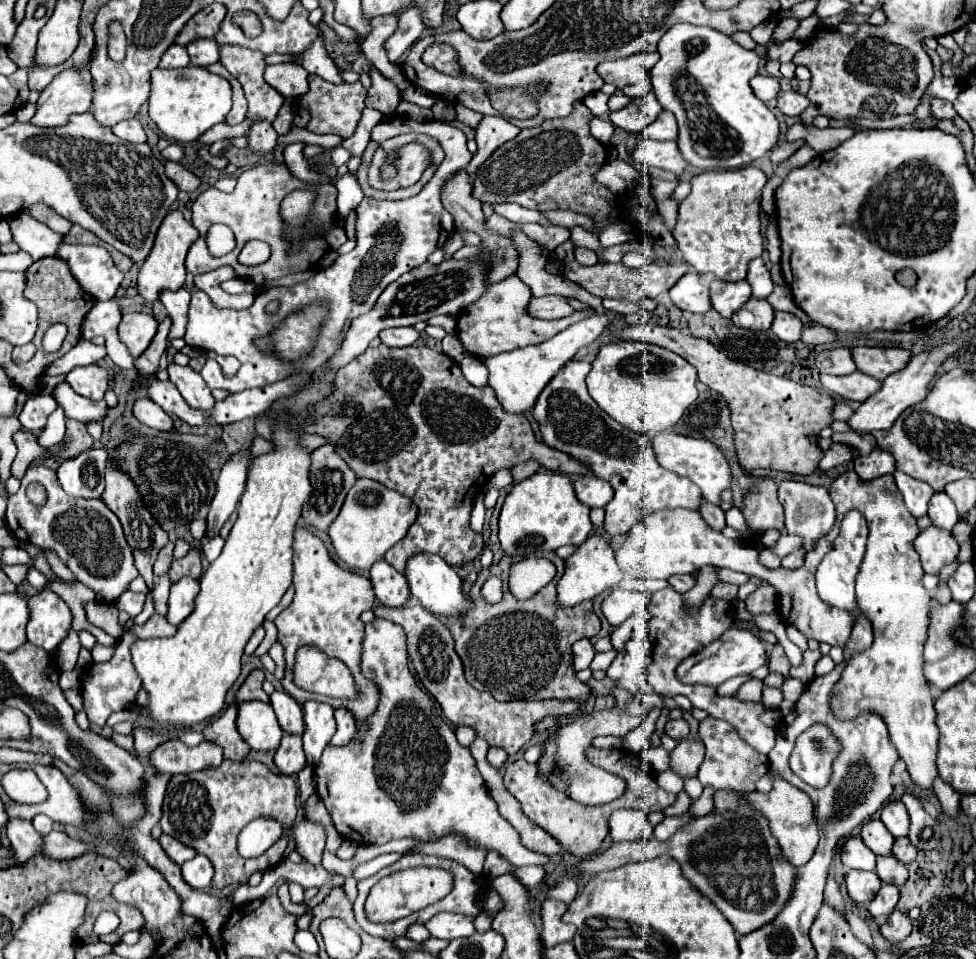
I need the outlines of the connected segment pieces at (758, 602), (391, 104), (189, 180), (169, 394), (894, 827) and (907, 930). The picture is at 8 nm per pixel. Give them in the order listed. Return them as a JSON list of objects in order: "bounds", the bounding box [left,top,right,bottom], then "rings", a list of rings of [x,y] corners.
[{"bounds":[745,584,777,616],"rings":[[[769,584],[759,586],[747,600],[745,600],[745,608],[749,614],[757,616],[757,614],[771,614],[777,610],[777,590]]]},{"bounds":[365,68,399,116],"rings":[[[369,68],[369,76],[371,76],[371,88],[365,100],[367,108],[375,108],[387,116],[395,114],[397,106],[399,106],[399,88],[387,80],[385,76],[381,76],[381,72],[377,68]]]},{"bounds":[165,160,199,192],"rings":[[[165,160],[165,174],[177,184],[179,190],[193,192],[193,190],[199,186],[199,178],[193,176],[193,174],[191,174],[183,164],[179,164],[179,162]]]},{"bounds":[147,380,205,426],"rings":[[[159,380],[147,382],[147,396],[151,400],[155,400],[169,416],[177,416],[191,426],[203,426],[205,424],[205,414],[199,412],[199,410],[193,410],[183,400],[183,396],[179,394],[177,386],[171,380],[167,380],[167,382],[159,382]]]},{"bounds":[881,800,909,838],"rings":[[[895,800],[895,802],[889,802],[883,806],[881,810],[881,822],[887,826],[887,830],[899,838],[899,836],[907,836],[907,830],[909,830],[909,816],[907,816],[907,810],[903,806],[901,800]]]},{"bounds":[881,910,911,942],"rings":[[[895,910],[883,924],[881,924],[881,934],[889,942],[901,942],[911,934],[911,920],[905,912]]]}]

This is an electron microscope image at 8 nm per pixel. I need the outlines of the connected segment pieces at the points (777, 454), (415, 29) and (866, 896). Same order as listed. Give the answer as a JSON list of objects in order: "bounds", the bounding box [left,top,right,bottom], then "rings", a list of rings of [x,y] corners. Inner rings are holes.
[{"bounds":[617,326,833,474],"rings":[[[629,326],[617,332],[621,340],[641,340],[667,348],[699,370],[699,380],[725,398],[731,410],[731,426],[735,430],[737,460],[745,470],[765,468],[793,474],[811,474],[821,462],[821,448],[807,440],[809,434],[817,434],[831,424],[833,398],[825,390],[801,386],[789,378],[779,378],[769,372],[755,370],[737,360],[729,360],[709,340],[695,338],[665,326]]]},{"bounds":[385,8,425,64],"rings":[[[413,8],[411,12],[403,12],[401,14],[397,32],[385,42],[385,50],[387,50],[387,56],[389,56],[391,64],[397,64],[399,56],[413,42],[419,40],[423,28],[425,28],[425,24],[423,24],[423,8]]]},{"bounds":[845,870,881,904],"rings":[[[851,870],[845,876],[845,884],[847,884],[851,900],[859,904],[869,902],[881,888],[881,880],[875,872],[859,872],[859,870]]]}]

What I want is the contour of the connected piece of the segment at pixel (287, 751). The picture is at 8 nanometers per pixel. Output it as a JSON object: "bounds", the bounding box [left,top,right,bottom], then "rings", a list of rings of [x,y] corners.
{"bounds":[275,734,305,776],"rings":[[[283,734],[281,744],[275,750],[275,766],[279,768],[281,774],[287,774],[287,776],[297,774],[305,766],[305,754],[303,754],[301,736]]]}

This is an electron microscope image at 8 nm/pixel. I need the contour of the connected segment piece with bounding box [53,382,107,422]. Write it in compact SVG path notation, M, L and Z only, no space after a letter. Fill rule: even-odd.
M65 382L55 386L53 390L55 402L63 408L65 418L73 418L79 422L89 422L89 420L101 420L107 414L107 404L105 400L89 400L79 394L75 394Z

